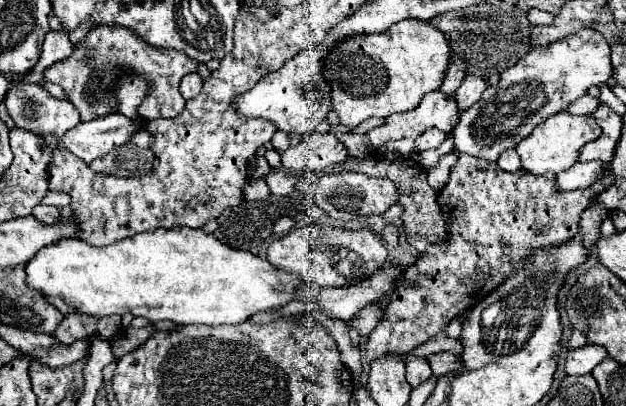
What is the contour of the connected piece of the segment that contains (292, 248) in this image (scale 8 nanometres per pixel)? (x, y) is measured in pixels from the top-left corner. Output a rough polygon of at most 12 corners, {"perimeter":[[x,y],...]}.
{"perimeter":[[310,224],[266,260],[310,286],[372,276],[386,246],[368,228]]}

